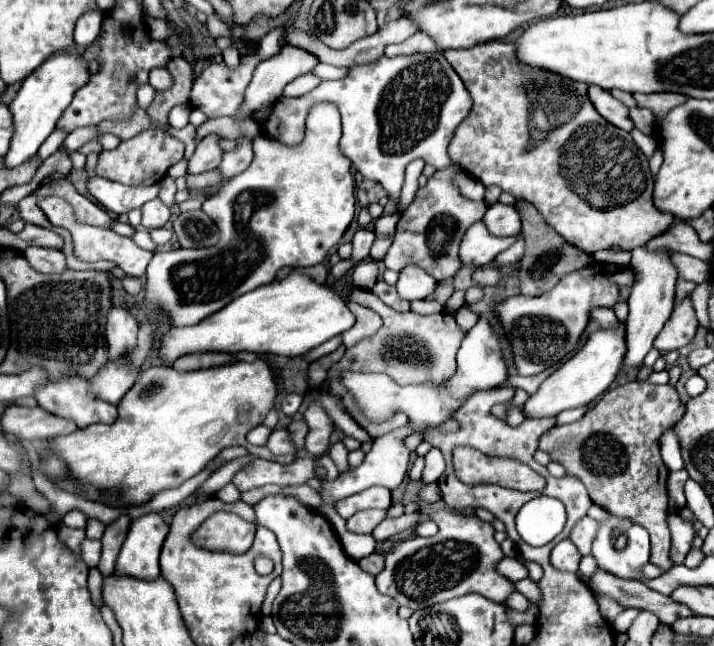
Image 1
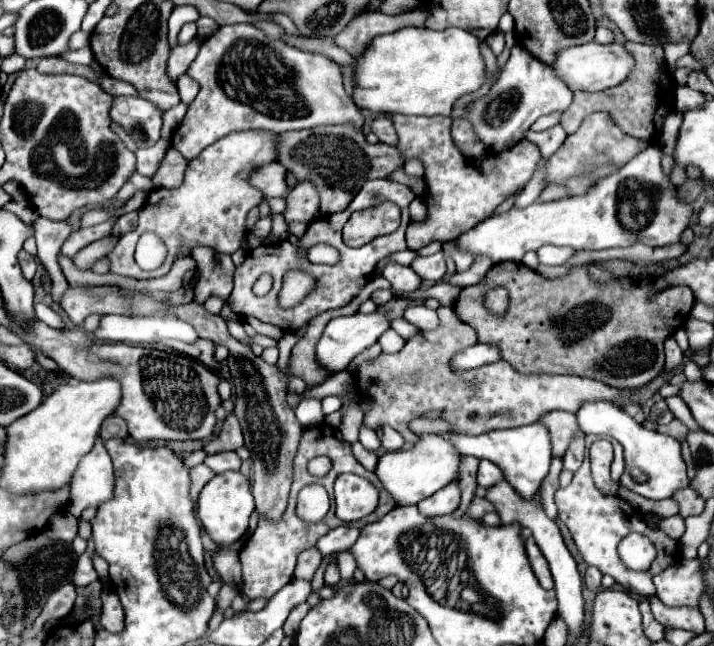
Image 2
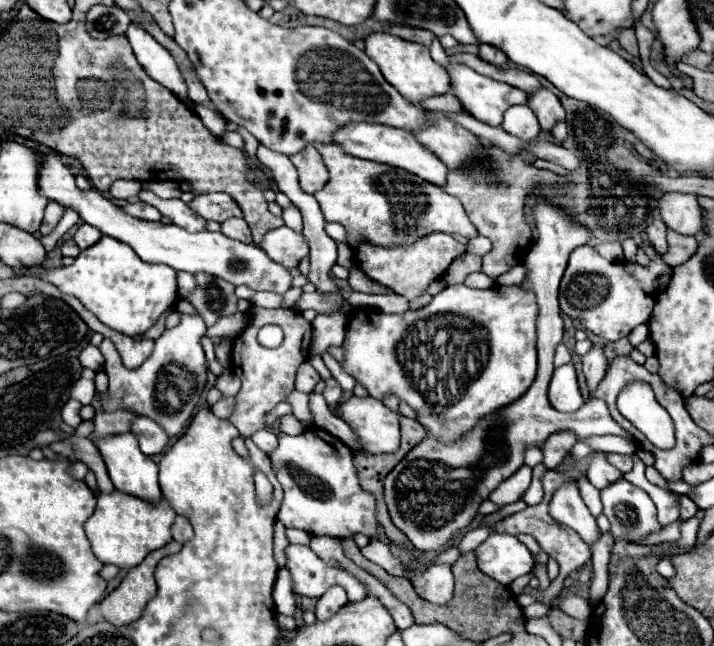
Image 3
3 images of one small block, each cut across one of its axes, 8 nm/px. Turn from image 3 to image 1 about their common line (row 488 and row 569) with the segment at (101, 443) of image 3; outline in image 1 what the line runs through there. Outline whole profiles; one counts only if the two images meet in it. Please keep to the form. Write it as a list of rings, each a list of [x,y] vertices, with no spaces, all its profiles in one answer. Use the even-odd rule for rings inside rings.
[[[158,512],[144,514],[130,524],[130,536],[118,554],[116,572],[140,580],[154,580],[160,576],[160,550],[168,536],[168,524]]]

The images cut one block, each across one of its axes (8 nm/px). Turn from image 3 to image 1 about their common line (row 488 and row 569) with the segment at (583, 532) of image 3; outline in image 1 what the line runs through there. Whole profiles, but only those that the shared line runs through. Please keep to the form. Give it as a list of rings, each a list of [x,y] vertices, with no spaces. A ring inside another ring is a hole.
[[[562,540],[554,546],[550,562],[554,568],[562,570],[562,572],[578,572],[578,564],[580,564],[580,552],[578,548],[572,544],[572,540]]]

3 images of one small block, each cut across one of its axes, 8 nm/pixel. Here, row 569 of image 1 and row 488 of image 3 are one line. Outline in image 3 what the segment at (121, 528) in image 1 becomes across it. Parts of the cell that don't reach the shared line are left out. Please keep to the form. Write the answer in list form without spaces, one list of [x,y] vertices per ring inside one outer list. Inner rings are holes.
[[[70,438],[70,440],[62,440],[62,442],[52,442],[48,444],[54,452],[64,454],[64,456],[76,456],[80,462],[84,462],[90,470],[94,470],[96,480],[98,480],[98,490],[100,492],[114,492],[114,486],[110,482],[106,464],[98,452],[98,448],[94,446],[94,442],[90,438]]]

